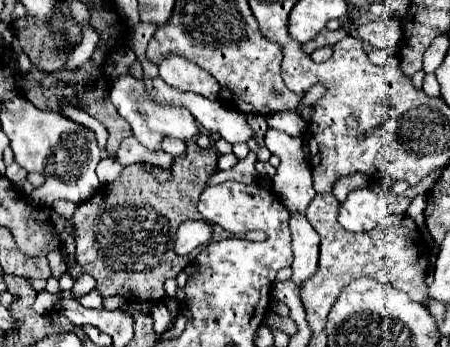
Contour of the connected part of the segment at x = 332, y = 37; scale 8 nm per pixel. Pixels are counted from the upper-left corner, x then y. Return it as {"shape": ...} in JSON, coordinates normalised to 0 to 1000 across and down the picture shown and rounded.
{"shape":[[[718,84],[700,112],[691,112],[691,118],[682,118],[678,130],[673,130],[673,141],[678,141],[678,153],[696,153],[704,135],[722,135],[722,130],[744,130],[753,112],[762,112],[767,107],[767,95],[753,84],[753,89],[731,89],[731,84]]]}

